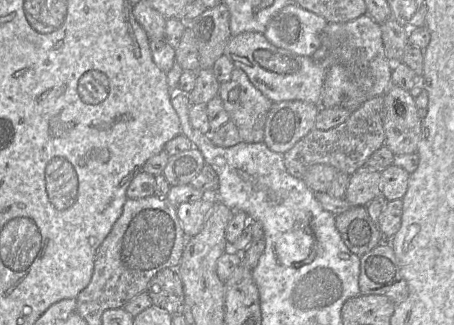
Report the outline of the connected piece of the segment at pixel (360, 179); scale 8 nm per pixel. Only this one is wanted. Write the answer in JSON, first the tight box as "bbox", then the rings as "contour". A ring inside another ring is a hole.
{"bbox":[344,167,382,207],"contour":[[[361,167],[350,175],[344,198],[352,207],[366,206],[378,196],[382,196],[380,172]]]}

